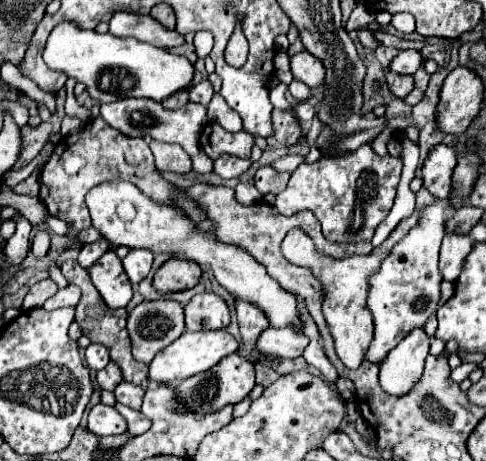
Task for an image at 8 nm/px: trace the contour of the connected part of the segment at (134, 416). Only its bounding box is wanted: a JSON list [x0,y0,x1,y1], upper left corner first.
[115,404,151,436]

